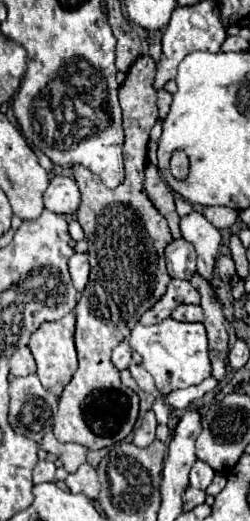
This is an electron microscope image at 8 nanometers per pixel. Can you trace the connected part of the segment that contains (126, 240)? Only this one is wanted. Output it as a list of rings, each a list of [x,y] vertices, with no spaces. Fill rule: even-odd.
[[[146,54],[138,56],[134,64],[130,66],[124,84],[120,86],[120,106],[122,106],[122,128],[124,128],[124,166],[126,166],[126,178],[116,188],[106,188],[104,182],[88,170],[86,166],[74,166],[74,180],[80,188],[82,202],[76,210],[76,218],[84,228],[86,242],[88,242],[88,260],[90,260],[90,280],[82,292],[82,298],[76,306],[76,350],[78,350],[78,370],[70,384],[64,388],[60,400],[58,400],[58,414],[54,416],[54,436],[58,442],[76,442],[82,444],[88,450],[100,450],[112,444],[118,444],[124,440],[138,418],[138,394],[122,386],[120,372],[110,362],[110,352],[114,346],[118,346],[128,334],[130,328],[138,322],[140,316],[150,310],[162,298],[166,292],[166,286],[170,282],[170,276],[166,272],[164,264],[164,248],[172,242],[172,234],[168,230],[166,220],[160,216],[160,212],[150,202],[146,188],[144,188],[144,170],[148,164],[148,140],[150,130],[158,120],[158,108],[156,108],[156,90],[152,88],[156,74],[156,62]]]

